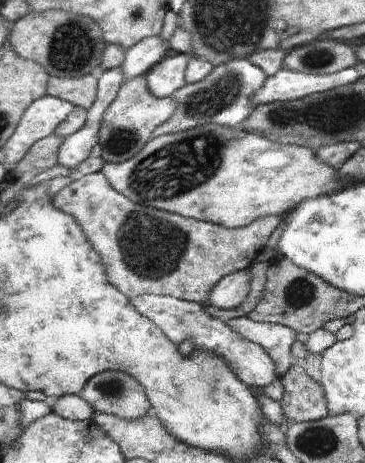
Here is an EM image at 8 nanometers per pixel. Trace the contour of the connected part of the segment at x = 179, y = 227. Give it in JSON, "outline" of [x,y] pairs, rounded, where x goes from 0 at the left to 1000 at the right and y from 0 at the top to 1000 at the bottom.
{"outline":[[[279,369],[208,380],[189,402],[178,402],[173,410],[145,421],[145,443],[211,475],[211,484],[219,484],[233,510],[277,553],[299,609],[353,646],[414,633],[463,637],[559,661],[573,657],[567,652],[573,631],[614,596],[690,577],[715,536],[732,527],[737,510],[753,501],[775,473],[773,467],[715,467],[693,475],[682,488],[636,495],[573,479],[540,479],[523,471],[501,471],[447,454],[419,454],[370,434],[348,432],[299,397],[296,384]]]}

